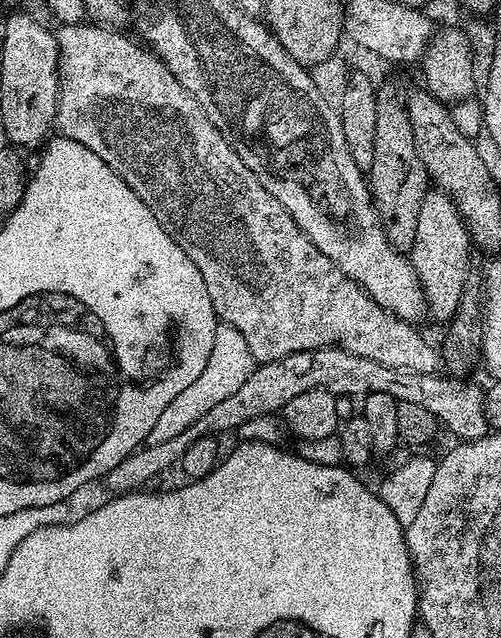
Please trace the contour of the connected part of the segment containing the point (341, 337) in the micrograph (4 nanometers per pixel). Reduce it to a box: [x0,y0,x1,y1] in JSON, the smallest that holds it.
[55,21,441,374]

